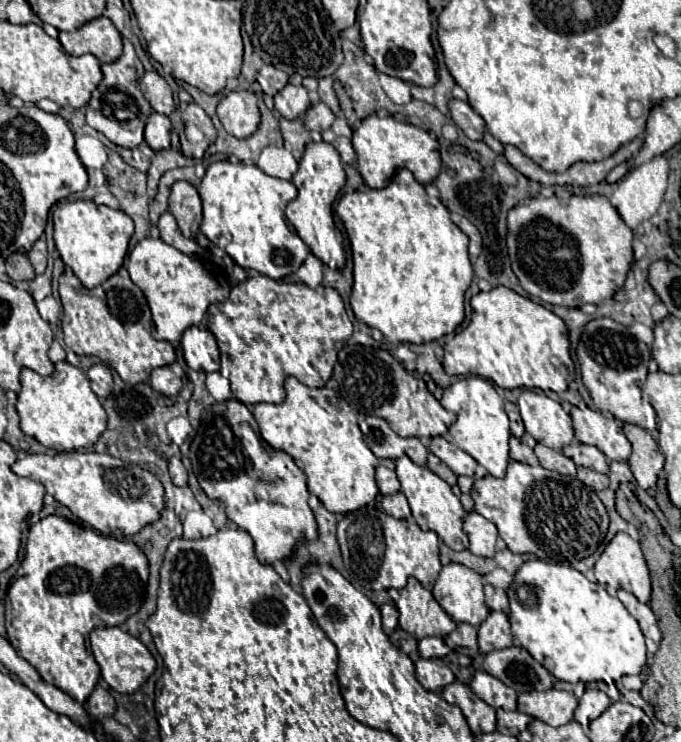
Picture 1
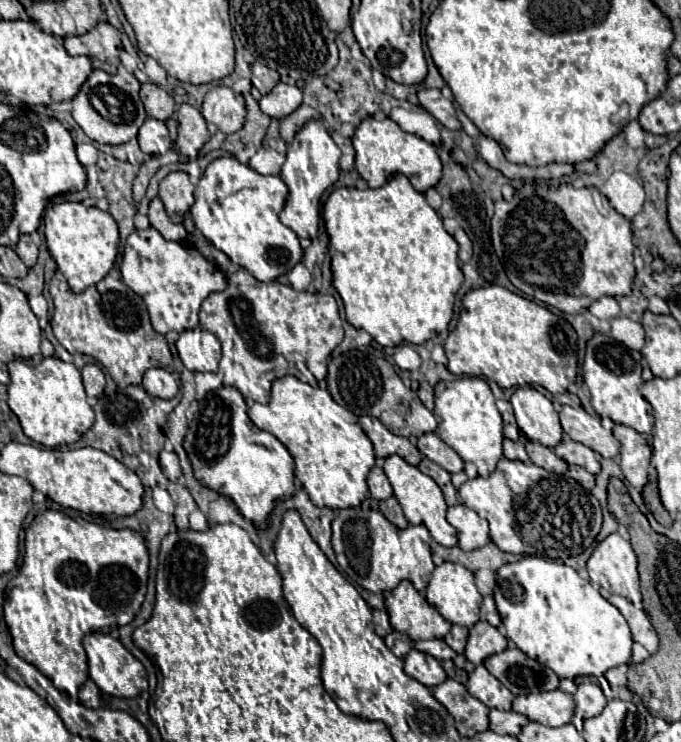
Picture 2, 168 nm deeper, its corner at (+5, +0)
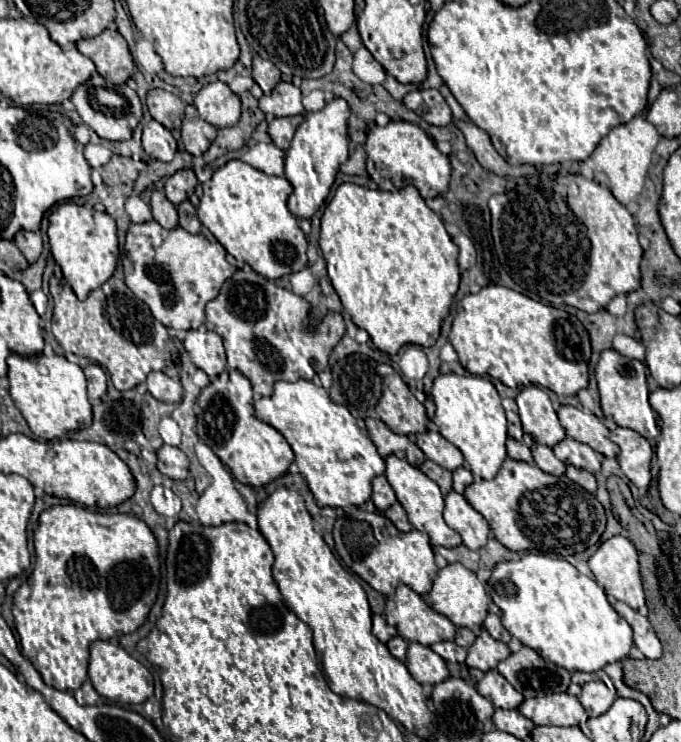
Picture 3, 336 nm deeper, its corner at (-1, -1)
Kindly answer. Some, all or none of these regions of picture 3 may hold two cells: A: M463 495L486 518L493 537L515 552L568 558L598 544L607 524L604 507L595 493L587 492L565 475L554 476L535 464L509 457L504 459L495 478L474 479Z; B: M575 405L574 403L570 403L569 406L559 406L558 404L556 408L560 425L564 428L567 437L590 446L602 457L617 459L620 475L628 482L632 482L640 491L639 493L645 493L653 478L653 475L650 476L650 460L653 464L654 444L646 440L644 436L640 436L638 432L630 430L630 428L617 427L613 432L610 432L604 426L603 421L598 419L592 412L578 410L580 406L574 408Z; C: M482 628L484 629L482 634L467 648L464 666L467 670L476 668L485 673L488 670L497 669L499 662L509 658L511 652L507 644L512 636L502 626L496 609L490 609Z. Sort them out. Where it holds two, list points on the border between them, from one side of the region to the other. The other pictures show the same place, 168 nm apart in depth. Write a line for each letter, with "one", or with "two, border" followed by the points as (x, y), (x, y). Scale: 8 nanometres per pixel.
A: one
B: two, border (611, 432), (609, 438), (618, 448), (617, 458)
C: two, border (484, 631), (487, 631), (495, 639), (502, 641), (506, 645)

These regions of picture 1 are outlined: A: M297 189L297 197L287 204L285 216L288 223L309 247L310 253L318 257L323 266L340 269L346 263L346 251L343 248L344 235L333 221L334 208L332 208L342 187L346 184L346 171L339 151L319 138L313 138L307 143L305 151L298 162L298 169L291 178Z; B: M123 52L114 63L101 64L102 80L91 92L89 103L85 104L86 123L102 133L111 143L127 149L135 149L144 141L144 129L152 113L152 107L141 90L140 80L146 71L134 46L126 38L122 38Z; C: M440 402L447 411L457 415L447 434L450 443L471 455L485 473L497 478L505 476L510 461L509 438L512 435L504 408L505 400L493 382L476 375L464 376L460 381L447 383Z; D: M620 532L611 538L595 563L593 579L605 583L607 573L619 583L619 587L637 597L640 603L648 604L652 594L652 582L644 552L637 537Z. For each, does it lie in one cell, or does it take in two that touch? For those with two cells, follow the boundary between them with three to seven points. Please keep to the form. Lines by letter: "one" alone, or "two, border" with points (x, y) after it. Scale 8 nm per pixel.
A: one
B: one
C: one
D: one

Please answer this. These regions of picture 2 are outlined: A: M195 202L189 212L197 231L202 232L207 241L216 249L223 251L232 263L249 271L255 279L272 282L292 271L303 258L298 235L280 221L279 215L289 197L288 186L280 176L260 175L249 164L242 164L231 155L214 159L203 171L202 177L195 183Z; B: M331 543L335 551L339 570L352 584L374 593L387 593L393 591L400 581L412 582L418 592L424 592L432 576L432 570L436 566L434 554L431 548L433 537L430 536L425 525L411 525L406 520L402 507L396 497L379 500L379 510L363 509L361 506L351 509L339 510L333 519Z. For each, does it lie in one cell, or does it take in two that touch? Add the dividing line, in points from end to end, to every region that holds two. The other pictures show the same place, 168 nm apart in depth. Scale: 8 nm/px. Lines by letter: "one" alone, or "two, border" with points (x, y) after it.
A: one
B: two, border (378, 510), (401, 529), (409, 524)

